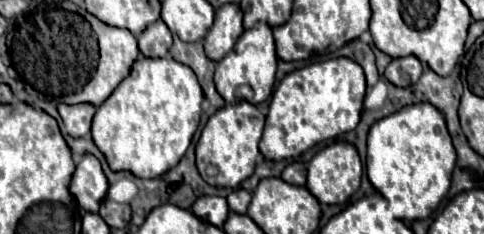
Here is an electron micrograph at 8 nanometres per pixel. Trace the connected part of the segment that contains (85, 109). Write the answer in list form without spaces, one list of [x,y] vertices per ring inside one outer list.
[[[59,104],[59,114],[63,118],[65,130],[75,138],[89,136],[95,110],[97,108],[93,104]]]

